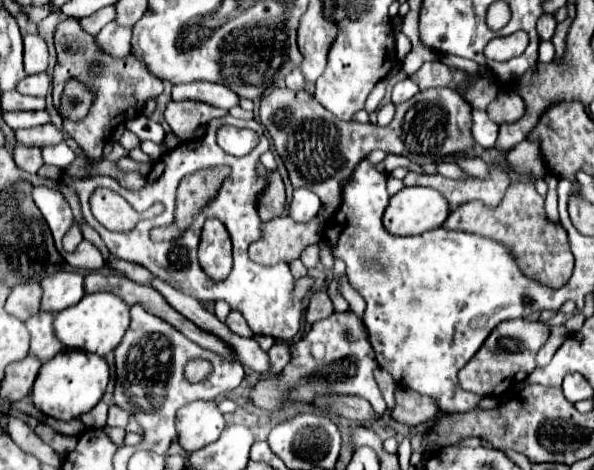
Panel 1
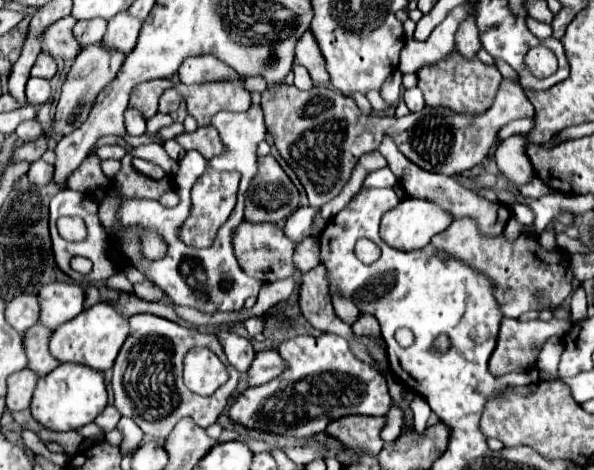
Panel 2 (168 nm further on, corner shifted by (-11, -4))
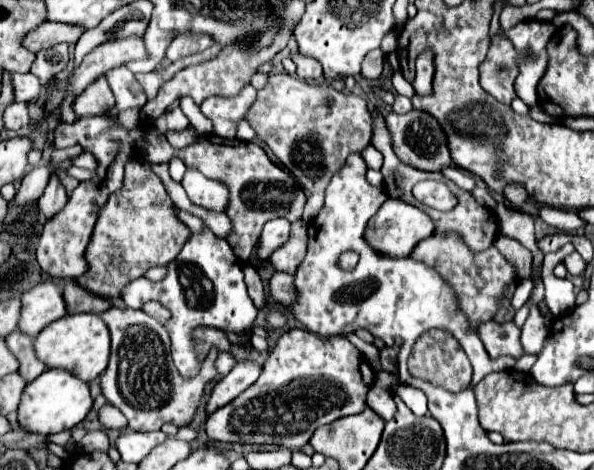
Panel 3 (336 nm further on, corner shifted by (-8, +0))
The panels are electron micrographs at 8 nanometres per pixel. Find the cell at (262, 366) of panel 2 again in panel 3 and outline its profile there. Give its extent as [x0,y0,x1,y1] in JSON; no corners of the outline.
[206,362,260,414]

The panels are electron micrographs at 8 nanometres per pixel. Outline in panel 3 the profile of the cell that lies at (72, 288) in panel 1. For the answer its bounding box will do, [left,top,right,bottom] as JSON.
[18,282,66,338]

